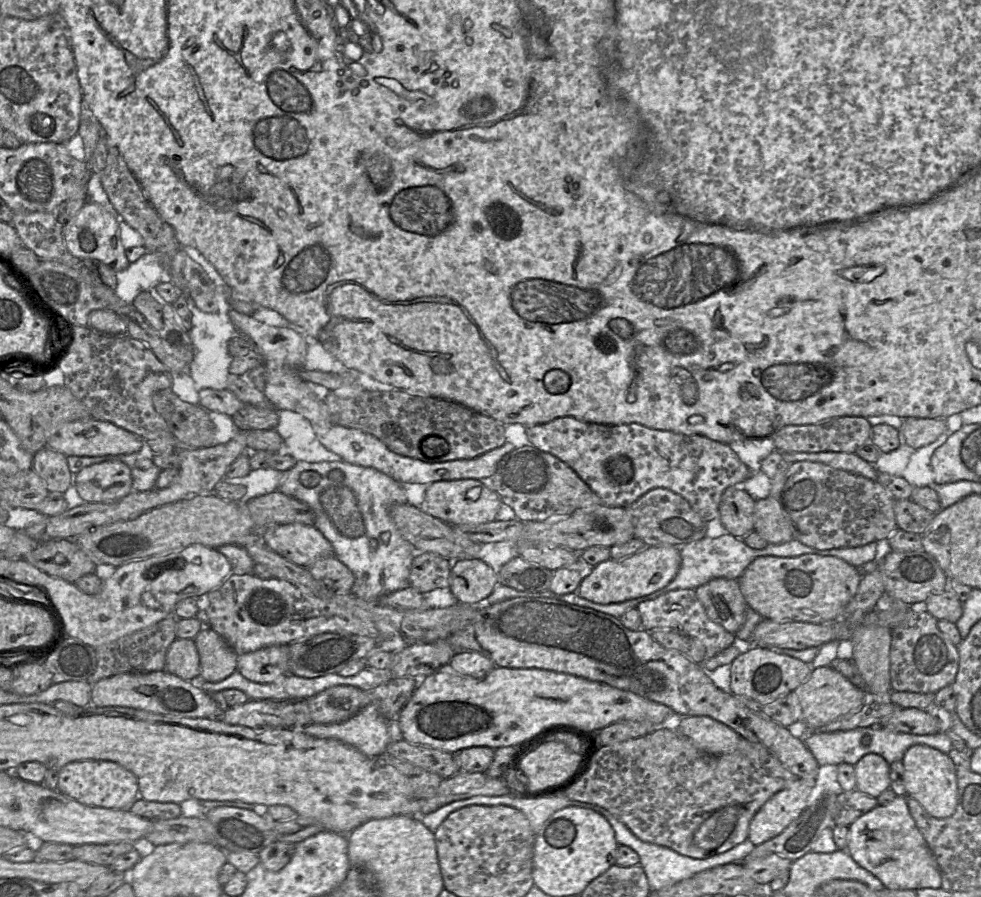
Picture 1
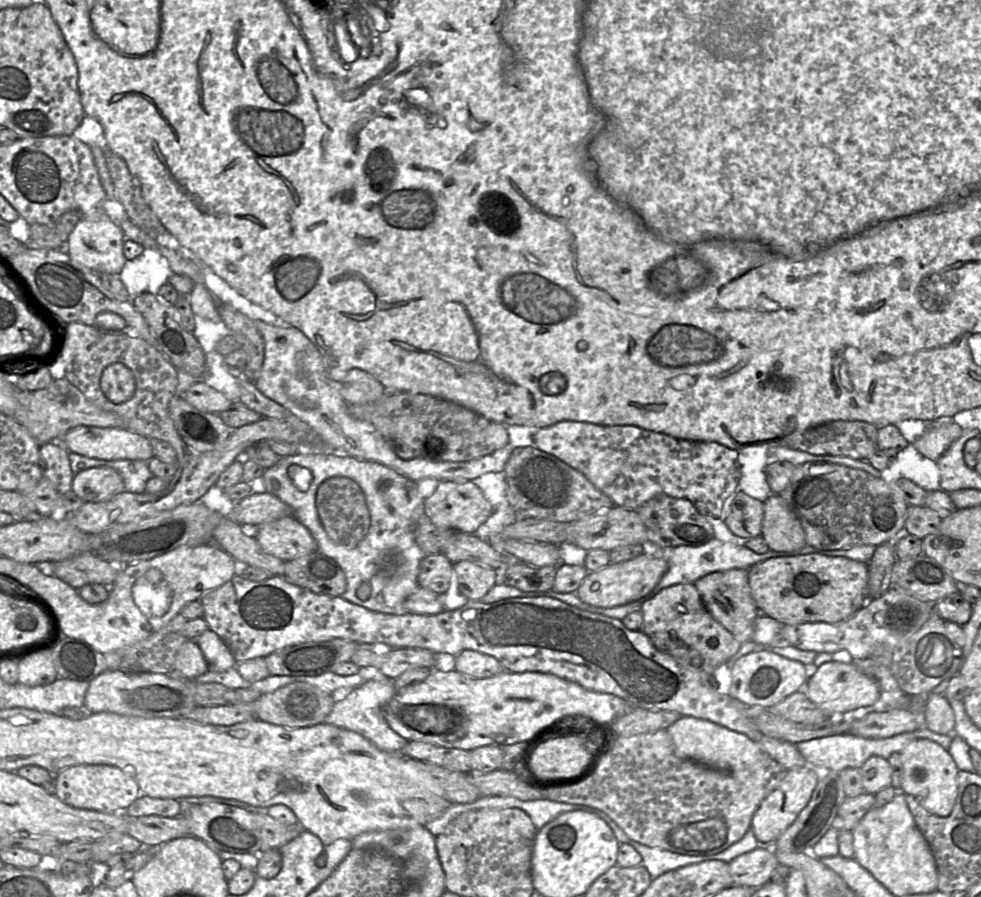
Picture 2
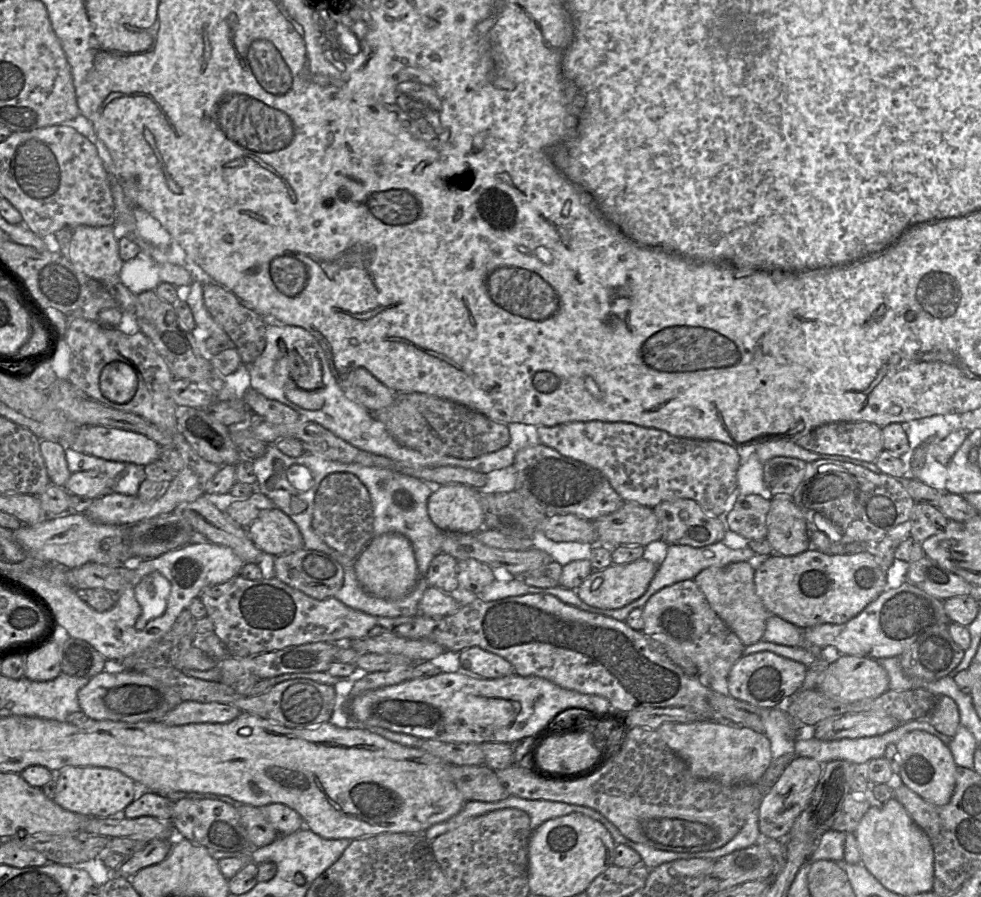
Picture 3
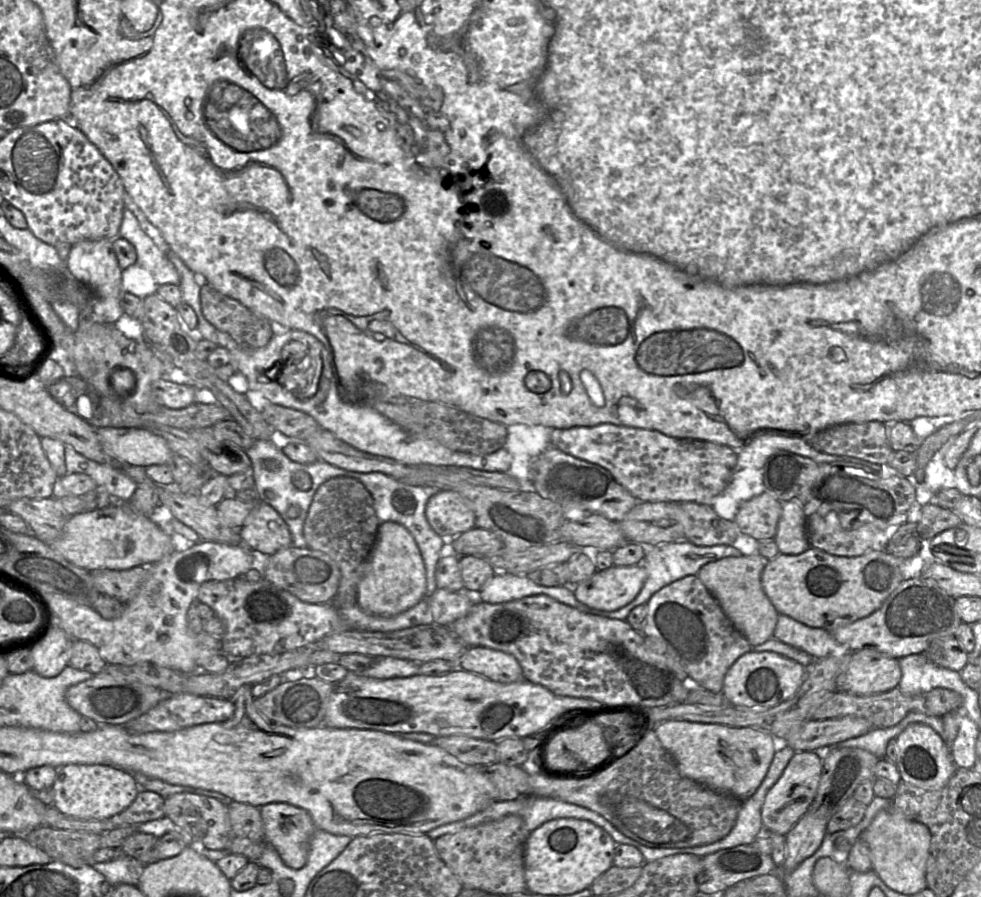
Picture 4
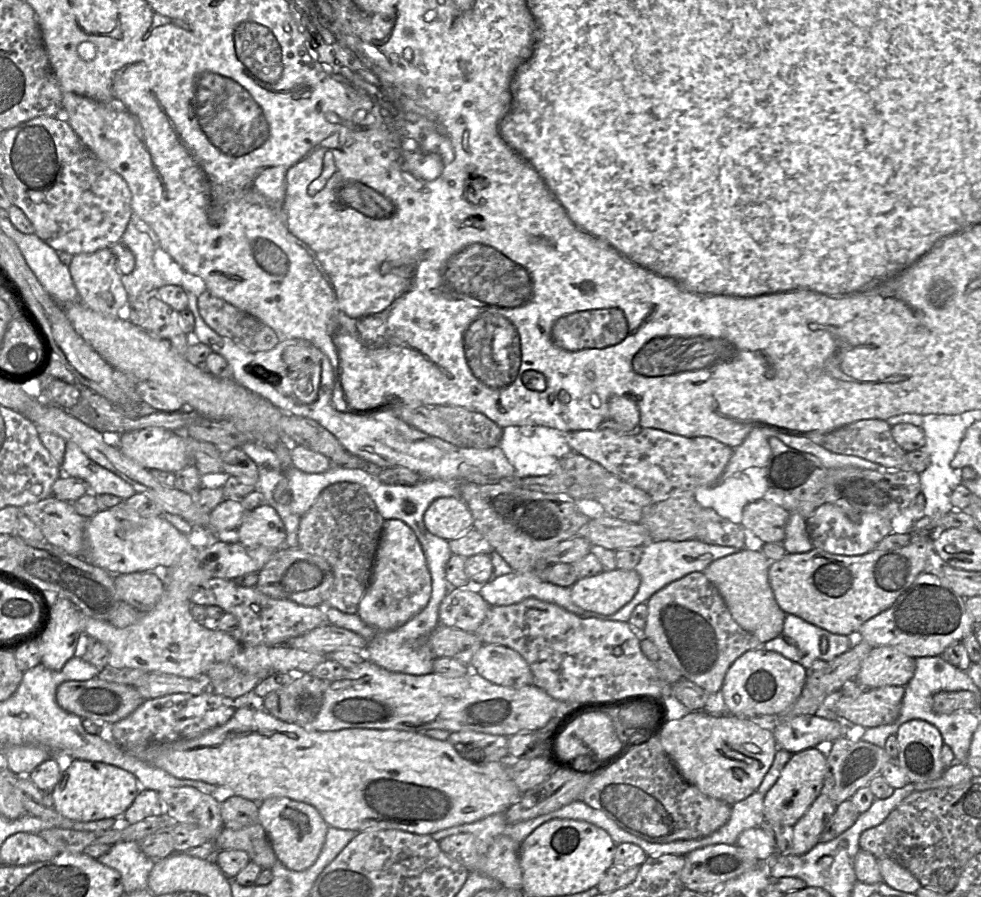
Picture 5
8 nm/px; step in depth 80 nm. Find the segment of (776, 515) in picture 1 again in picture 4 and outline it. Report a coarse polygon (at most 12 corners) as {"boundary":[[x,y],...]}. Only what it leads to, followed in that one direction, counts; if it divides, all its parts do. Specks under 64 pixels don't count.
{"boundary":[[782,503],[773,540],[779,554],[811,547],[800,503]]}

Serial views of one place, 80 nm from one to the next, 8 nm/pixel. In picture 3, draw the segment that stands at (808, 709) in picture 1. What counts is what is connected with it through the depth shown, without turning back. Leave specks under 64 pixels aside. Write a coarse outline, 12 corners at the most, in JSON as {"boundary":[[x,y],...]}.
{"boundary":[[841,655],[816,689],[850,703],[888,691],[876,659]]}

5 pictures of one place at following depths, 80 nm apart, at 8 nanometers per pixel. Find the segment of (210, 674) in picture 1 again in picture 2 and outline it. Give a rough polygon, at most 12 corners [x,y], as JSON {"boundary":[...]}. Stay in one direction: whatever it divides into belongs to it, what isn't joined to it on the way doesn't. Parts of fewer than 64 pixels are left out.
{"boundary":[[213,630],[195,641],[209,670],[236,666],[231,649]]}

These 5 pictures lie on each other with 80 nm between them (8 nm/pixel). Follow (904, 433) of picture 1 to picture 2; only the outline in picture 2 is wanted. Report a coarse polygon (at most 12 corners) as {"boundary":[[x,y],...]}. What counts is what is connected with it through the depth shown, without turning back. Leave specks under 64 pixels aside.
{"boundary":[[940,417],[912,445],[936,462],[964,430]]}

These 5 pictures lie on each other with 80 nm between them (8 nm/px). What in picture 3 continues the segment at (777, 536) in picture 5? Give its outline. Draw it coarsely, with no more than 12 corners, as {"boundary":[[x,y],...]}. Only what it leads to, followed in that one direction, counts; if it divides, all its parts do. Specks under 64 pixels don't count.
{"boundary":[[739,495],[724,517],[748,541],[765,539],[770,499]]}

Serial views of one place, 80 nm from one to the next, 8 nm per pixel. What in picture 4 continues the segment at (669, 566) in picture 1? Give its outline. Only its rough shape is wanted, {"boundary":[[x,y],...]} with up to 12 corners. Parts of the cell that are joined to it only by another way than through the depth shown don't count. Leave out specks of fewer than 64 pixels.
{"boundary":[[642,563],[596,571],[573,587],[590,608],[616,611],[643,588]]}

